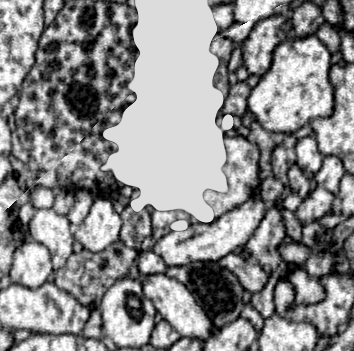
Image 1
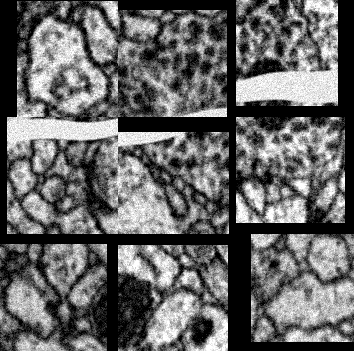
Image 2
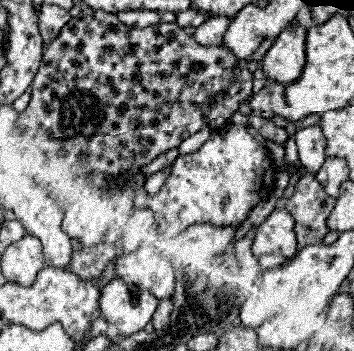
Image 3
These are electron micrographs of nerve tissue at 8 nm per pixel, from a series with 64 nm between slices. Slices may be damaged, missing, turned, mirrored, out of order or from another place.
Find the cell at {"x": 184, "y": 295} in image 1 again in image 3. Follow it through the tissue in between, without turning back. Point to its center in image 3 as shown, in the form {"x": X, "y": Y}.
{"x": 141, "y": 269}

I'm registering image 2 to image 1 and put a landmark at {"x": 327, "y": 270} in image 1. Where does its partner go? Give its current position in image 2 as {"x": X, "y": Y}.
{"x": 6, "y": 281}

